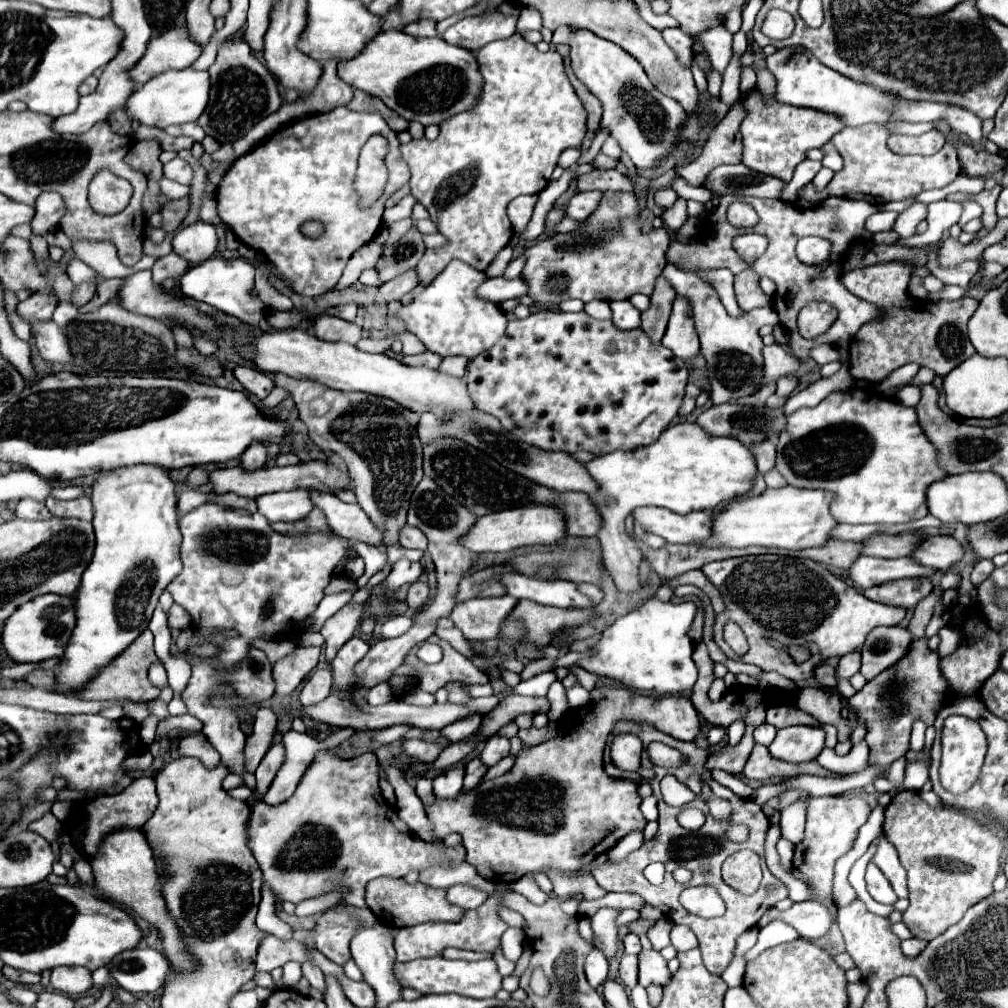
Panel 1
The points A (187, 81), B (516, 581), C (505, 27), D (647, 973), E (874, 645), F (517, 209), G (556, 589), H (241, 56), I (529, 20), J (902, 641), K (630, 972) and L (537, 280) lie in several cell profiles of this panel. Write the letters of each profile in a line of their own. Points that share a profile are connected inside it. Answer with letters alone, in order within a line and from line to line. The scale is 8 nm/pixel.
A
B G
C
D
E J
F
H
I
K
L

